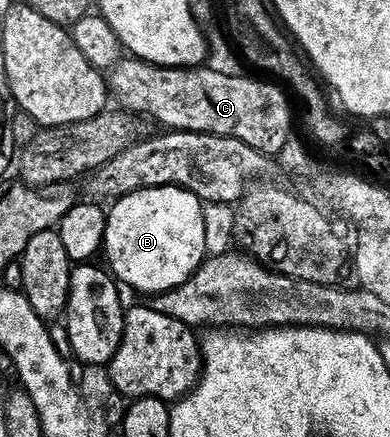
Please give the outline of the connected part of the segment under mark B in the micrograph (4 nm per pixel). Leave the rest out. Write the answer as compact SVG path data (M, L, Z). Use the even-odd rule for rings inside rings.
M159 186L115 199L107 211L102 251L103 257L108 257L107 269L125 287L133 286L144 294L159 296L177 290L192 279L209 253L204 210L199 196L180 186Z

